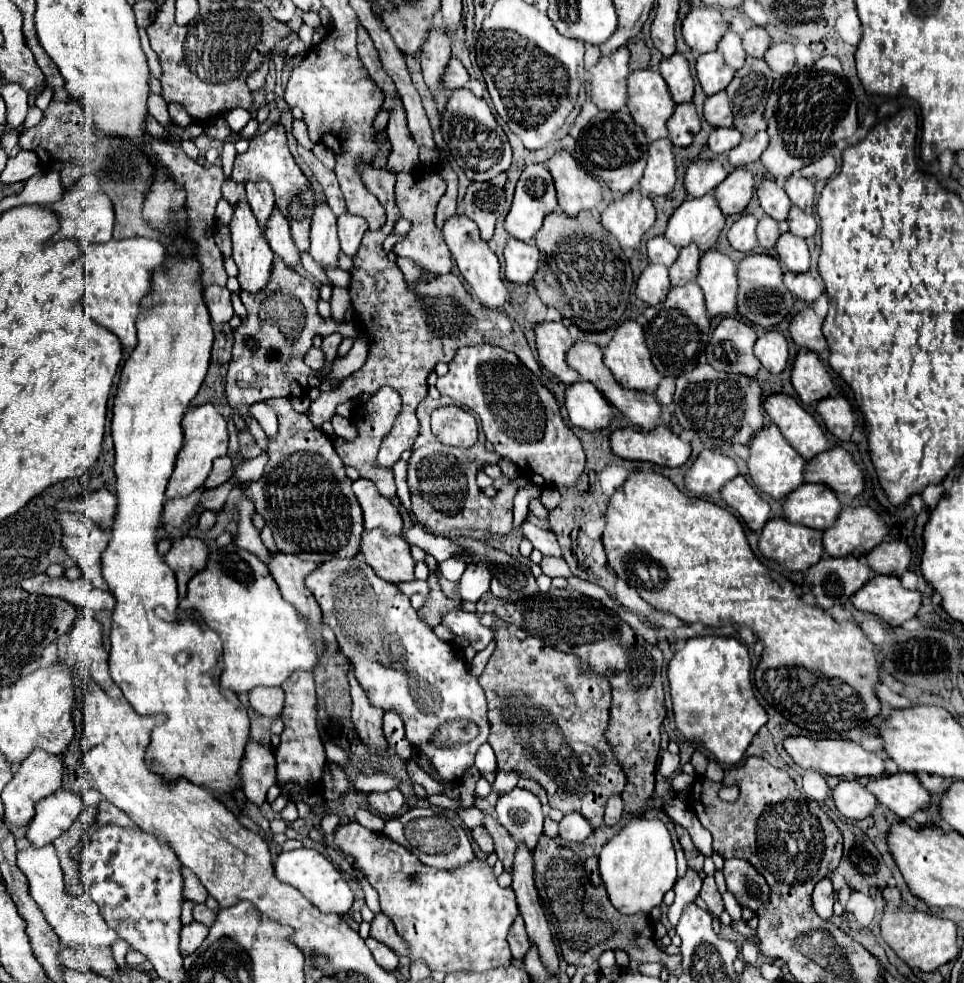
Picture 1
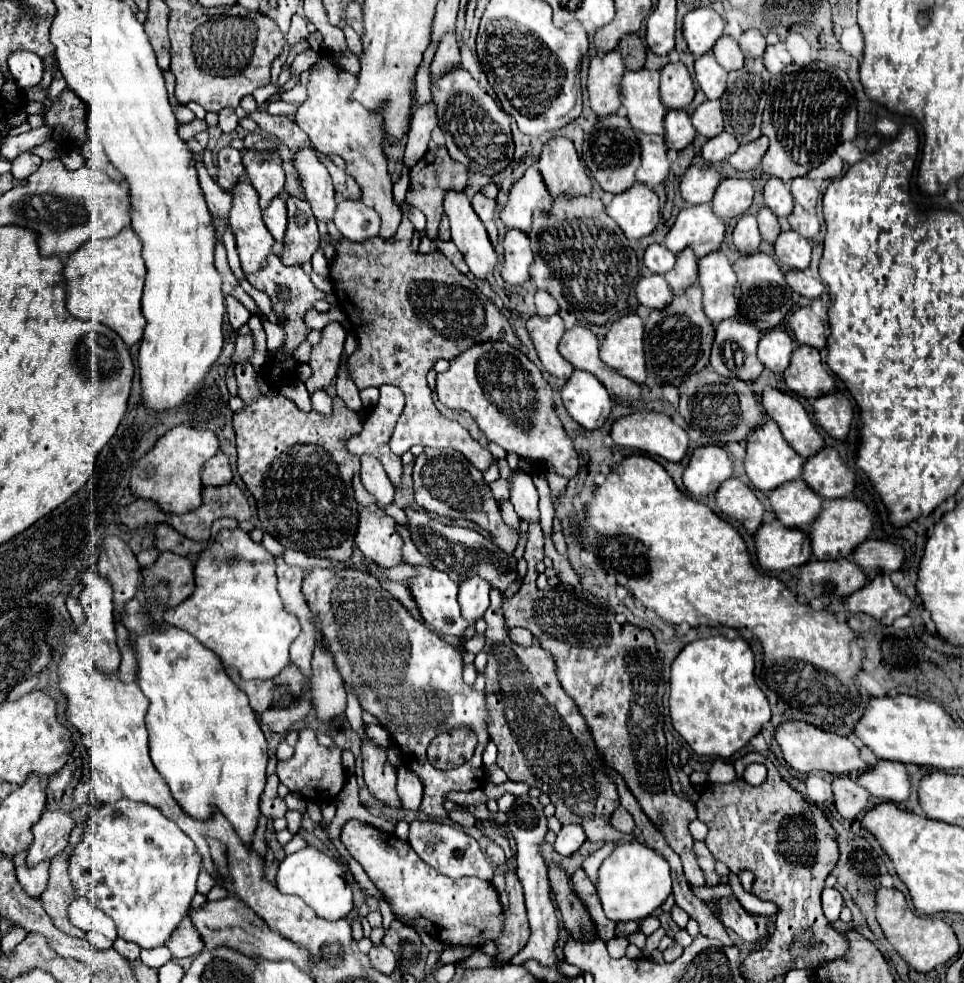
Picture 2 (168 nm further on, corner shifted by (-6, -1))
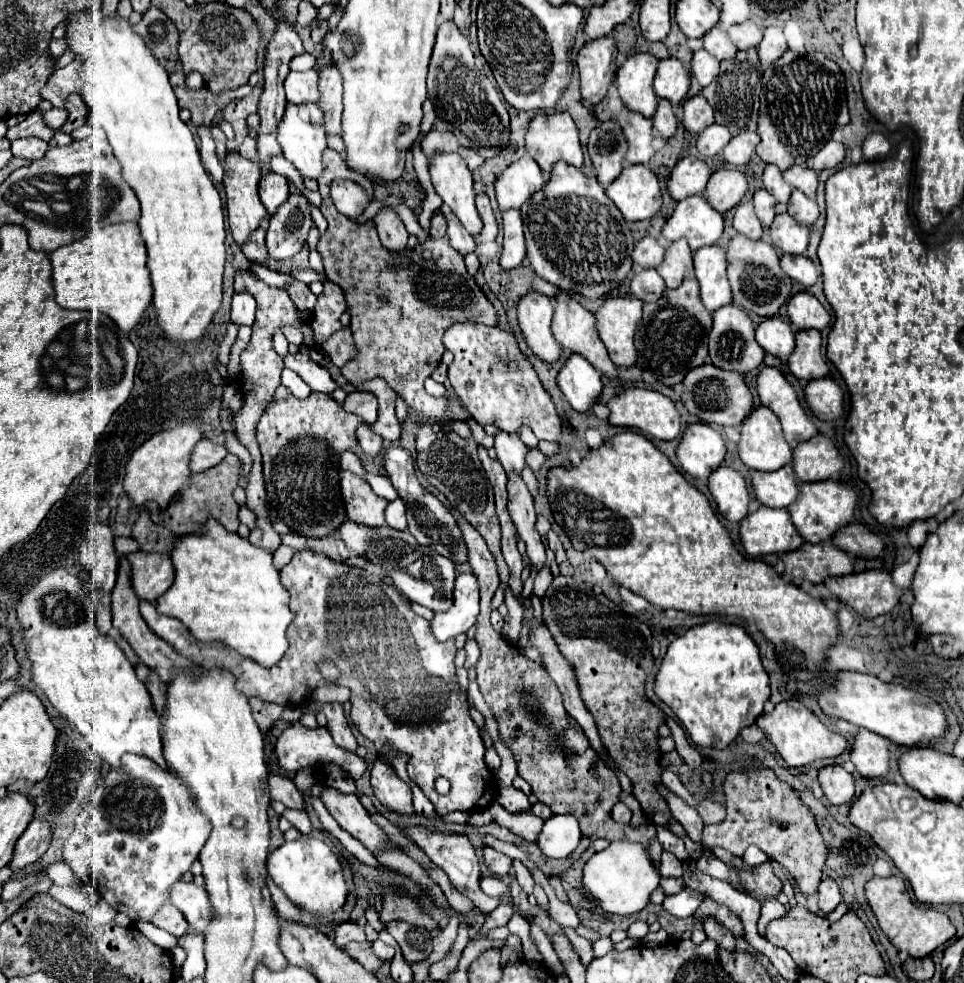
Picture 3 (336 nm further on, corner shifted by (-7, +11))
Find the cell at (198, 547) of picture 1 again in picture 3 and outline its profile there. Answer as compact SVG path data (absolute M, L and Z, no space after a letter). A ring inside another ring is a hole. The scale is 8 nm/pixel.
M133 552L127 556L133 570L131 582L141 600L155 602L175 580L175 566L167 552Z

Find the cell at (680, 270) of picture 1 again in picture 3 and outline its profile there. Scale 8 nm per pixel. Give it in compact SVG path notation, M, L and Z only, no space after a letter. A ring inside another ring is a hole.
M685 240L671 242L657 272L663 276L667 288L679 286L685 276L693 274L693 252L689 250L689 244Z

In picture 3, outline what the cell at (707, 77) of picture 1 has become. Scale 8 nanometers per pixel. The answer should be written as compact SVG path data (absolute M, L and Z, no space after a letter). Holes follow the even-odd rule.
M705 48L695 52L691 68L693 68L693 76L703 88L709 86L719 76L719 60L713 54L707 54Z

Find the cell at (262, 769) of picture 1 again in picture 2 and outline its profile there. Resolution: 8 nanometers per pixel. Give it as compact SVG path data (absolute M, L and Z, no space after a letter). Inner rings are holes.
M268 776L266 790L264 790L262 800L260 800L260 810L268 818L282 818L288 812L286 802L276 792L276 786L278 786L278 778L276 776Z

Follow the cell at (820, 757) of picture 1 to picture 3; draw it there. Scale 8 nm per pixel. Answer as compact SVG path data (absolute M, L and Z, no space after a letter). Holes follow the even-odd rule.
M785 700L779 702L775 706L775 710L771 714L761 714L757 718L757 724L763 728L765 736L775 744L777 752L781 754L781 758L789 764L789 766L805 766L811 764L815 760L823 760L823 758L837 758L845 752L845 748L849 746L847 738L843 738L841 734L829 730L805 704L801 704L799 700Z

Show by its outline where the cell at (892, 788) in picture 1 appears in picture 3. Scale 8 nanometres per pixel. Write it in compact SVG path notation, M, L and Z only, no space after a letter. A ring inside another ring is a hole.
M865 728L853 740L851 762L863 778L881 778L889 774L889 740Z

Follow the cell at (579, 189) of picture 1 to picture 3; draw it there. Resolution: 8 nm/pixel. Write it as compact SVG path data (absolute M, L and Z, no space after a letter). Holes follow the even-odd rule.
M567 112L537 114L527 128L527 152L535 158L543 174L551 174L553 164L563 160L575 168L583 168L583 152L577 126Z

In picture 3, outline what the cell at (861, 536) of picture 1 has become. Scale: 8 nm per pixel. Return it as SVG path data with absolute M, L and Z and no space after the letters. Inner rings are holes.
M827 480L827 482L809 482L809 484L799 484L799 502L795 506L789 506L791 520L799 534L805 538L809 544L817 542L829 542L841 528L851 524L857 508L857 494L849 488L843 486L841 482Z

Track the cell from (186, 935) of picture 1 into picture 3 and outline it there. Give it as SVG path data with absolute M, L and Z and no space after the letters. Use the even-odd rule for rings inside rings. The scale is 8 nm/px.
M167 904L163 906L163 910L159 910L159 914L155 914L155 918L151 918L151 922L175 936L185 936L189 932L189 924L183 918L183 914L173 906Z

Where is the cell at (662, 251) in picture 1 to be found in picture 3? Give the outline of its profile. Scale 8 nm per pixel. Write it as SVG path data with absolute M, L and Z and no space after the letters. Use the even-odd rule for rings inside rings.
M645 236L641 242L637 242L637 246L635 246L631 256L633 256L633 262L637 266L657 268L663 262L665 248L659 244L659 240L655 240L651 236Z

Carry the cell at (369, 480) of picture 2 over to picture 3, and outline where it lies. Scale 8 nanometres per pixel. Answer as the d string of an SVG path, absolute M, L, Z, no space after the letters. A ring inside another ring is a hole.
M363 424L363 426L359 428L357 440L359 440L359 446L363 448L363 452L365 452L367 456L371 456L371 458L377 458L377 456L381 454L381 450L383 450L383 440L381 440L377 434L373 434L367 424Z

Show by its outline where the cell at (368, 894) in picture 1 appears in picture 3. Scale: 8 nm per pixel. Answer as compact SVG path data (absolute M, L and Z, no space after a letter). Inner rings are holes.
M375 940L375 942L373 942L373 950L375 950L375 954L377 954L381 960L391 960L393 954L395 954L395 948L389 946L389 944L385 944L385 942L381 942L381 940Z

